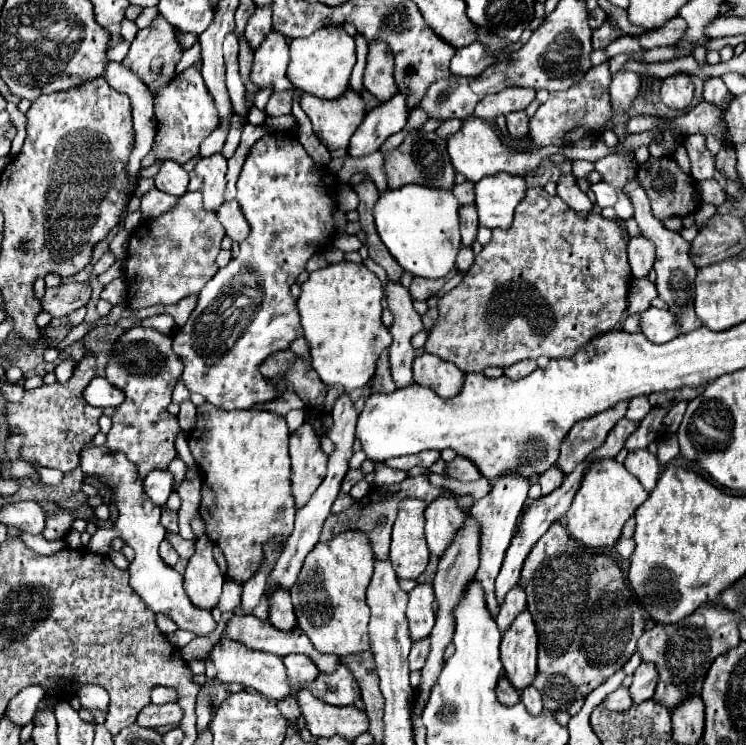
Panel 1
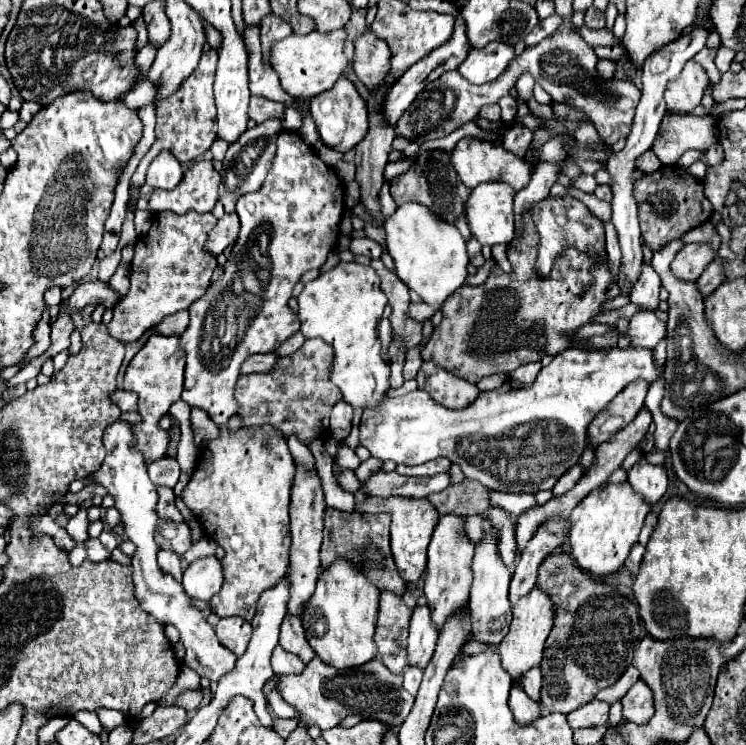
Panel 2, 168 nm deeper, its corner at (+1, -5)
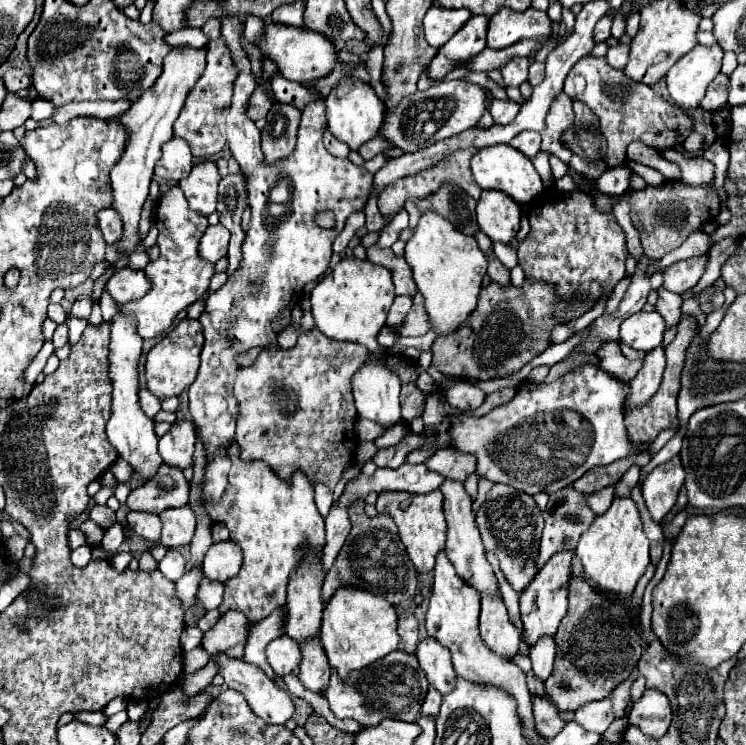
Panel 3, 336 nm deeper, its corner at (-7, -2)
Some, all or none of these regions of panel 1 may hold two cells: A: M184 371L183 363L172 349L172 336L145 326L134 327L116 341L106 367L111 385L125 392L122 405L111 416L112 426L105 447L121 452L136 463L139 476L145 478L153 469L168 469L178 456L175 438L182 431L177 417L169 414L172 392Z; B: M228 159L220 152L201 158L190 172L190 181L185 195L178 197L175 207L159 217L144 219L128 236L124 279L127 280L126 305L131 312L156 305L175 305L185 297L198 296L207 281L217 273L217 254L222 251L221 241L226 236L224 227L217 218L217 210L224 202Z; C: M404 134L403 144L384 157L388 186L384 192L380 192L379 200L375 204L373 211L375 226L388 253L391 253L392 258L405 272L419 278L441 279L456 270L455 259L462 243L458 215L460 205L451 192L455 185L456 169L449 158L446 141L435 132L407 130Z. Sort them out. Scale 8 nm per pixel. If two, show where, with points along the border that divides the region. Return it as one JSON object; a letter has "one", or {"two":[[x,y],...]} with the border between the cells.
{"A":"one","B":{"two":[[187,192],[197,191],[203,199],[203,207],[206,210],[213,210],[215,212]]},"C":{"two":[[387,188],[399,188],[409,183],[415,183],[430,186],[434,189],[450,190]]}}

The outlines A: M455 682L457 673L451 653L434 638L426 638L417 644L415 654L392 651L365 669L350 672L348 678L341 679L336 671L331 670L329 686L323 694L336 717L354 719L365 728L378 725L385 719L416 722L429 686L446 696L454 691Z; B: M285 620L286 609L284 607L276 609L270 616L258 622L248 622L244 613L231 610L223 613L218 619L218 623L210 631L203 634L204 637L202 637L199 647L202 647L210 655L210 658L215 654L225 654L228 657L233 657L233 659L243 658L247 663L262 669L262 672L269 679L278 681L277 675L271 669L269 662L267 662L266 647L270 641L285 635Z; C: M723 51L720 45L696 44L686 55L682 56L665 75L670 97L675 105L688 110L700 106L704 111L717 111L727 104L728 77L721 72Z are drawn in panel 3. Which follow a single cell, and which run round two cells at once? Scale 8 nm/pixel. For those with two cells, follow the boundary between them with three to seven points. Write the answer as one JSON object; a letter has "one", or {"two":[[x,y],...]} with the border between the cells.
{"A":{"two":[[415,653],[419,667],[425,673],[425,677],[430,684]]},"B":{"two":[[249,622],[245,634],[243,657]]},"C":{"two":[[720,71],[709,83],[703,97],[699,101],[700,105]]}}

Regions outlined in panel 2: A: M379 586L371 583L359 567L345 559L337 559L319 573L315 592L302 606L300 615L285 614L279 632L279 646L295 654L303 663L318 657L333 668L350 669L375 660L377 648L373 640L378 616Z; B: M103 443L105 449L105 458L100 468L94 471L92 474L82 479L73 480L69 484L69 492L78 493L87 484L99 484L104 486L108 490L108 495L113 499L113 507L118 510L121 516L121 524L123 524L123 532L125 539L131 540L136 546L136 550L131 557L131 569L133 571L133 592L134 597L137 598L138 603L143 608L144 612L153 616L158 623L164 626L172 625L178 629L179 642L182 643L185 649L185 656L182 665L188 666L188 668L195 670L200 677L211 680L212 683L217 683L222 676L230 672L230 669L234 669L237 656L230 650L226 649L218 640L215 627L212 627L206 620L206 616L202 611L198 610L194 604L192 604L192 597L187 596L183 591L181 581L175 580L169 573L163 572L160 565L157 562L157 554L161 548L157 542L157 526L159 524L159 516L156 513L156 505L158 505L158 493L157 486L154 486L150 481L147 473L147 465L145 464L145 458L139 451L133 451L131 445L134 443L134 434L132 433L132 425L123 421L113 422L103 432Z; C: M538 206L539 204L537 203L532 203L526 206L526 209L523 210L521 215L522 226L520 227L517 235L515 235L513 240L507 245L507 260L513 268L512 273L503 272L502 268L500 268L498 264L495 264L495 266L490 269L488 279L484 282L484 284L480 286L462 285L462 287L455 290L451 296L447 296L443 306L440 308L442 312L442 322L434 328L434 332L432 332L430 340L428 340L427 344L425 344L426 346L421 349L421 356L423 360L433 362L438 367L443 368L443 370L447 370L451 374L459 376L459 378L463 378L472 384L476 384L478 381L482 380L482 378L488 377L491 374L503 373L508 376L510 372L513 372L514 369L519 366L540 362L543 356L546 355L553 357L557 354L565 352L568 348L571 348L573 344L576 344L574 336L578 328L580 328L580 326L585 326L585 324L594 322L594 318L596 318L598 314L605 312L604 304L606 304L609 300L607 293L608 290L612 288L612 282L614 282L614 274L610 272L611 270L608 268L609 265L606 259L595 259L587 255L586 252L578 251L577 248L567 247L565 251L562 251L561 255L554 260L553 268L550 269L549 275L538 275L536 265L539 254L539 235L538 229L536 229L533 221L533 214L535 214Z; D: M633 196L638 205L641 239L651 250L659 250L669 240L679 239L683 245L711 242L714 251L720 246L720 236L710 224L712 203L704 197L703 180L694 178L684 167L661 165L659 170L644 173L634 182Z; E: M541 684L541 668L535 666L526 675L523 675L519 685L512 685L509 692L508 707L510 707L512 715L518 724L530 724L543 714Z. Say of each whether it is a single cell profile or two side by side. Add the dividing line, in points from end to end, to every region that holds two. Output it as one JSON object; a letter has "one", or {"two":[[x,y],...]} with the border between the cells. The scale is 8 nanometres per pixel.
{"A":{"two":[[299,615],[301,626],[304,630],[304,637],[316,656]]},"B":"one","C":"one","D":{"two":[[708,221],[688,229],[679,239]]},"E":{"two":[[520,684],[520,687],[532,699],[540,703]]}}

